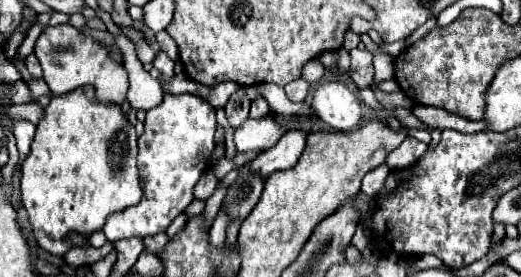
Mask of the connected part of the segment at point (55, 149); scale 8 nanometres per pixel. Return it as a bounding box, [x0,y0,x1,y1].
[21,87,141,255]

